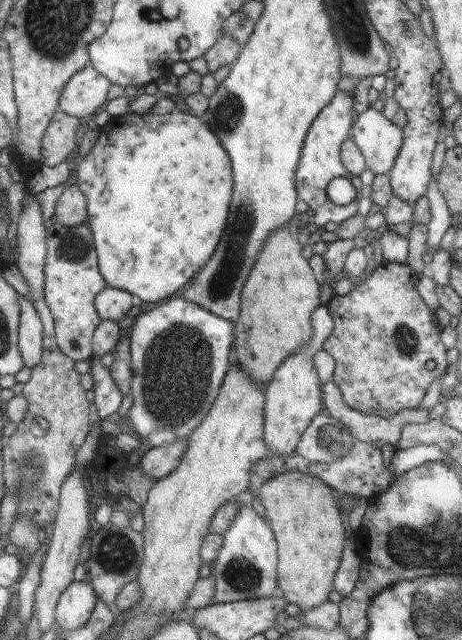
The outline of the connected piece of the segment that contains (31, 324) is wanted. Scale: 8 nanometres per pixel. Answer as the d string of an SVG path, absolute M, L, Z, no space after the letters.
M20 296L19 306L22 310L20 349L23 352L24 365L32 369L41 360L43 352L43 325L36 308L30 300Z

